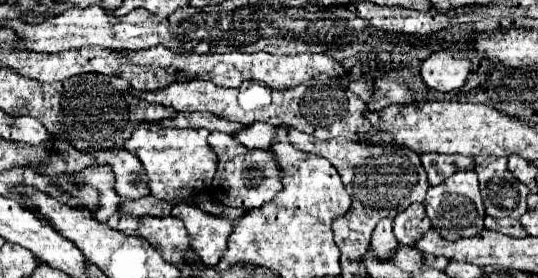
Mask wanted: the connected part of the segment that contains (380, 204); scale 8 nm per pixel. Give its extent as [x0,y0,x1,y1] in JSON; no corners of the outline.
[287,127,429,261]

